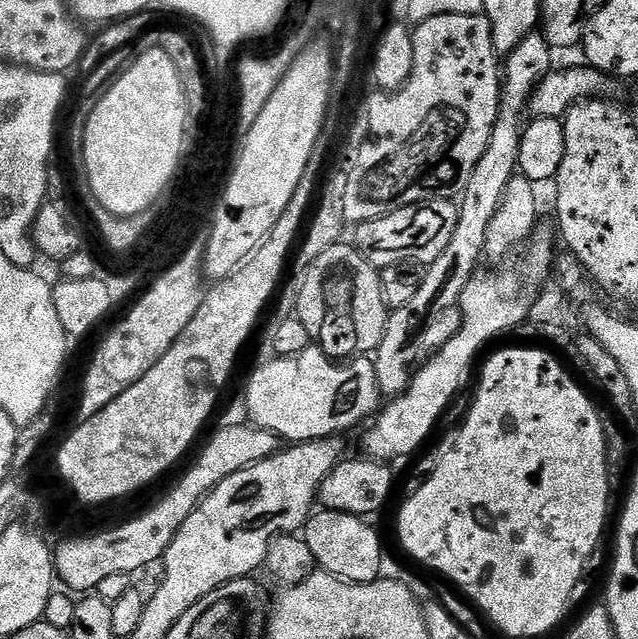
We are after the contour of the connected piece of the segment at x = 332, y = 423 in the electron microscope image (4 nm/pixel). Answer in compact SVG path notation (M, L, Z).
M310 347L299 355L274 356L272 360L250 375L245 389L248 420L258 429L271 431L289 443L320 441L341 435L344 429L353 429L378 412L377 367L368 356L338 363L320 347Z

